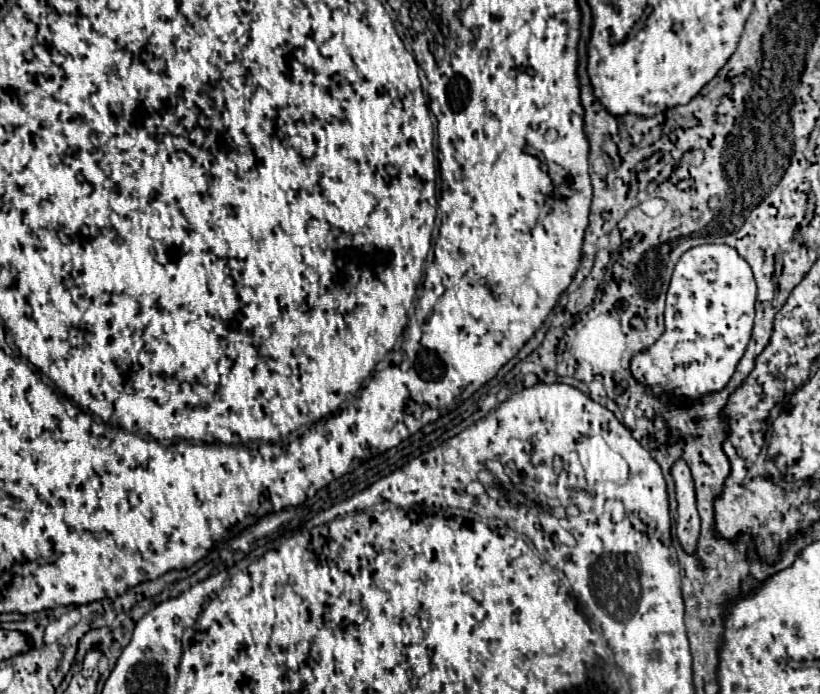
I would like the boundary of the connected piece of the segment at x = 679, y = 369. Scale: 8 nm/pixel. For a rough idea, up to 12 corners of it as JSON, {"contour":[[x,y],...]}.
{"contour":[[735,248],[677,262],[665,334],[633,378],[673,406],[723,390],[751,340]]}

